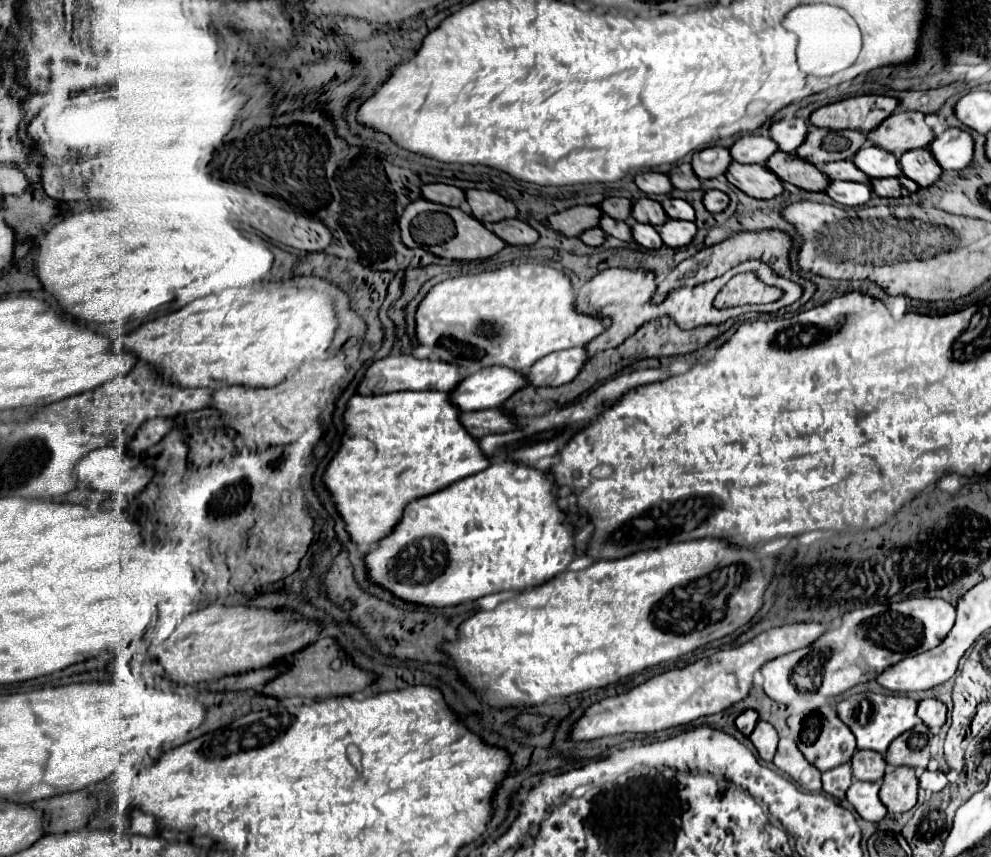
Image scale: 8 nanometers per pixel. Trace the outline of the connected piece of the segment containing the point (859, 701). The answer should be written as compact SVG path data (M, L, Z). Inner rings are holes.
M863 692L863 694L853 694L837 704L837 714L849 726L849 730L855 734L857 748L869 748L879 754L885 754L887 746L897 736L901 736L903 732L921 724L921 718L915 712L917 712L917 700L913 700L909 696L895 696L895 694L883 696L883 694Z

